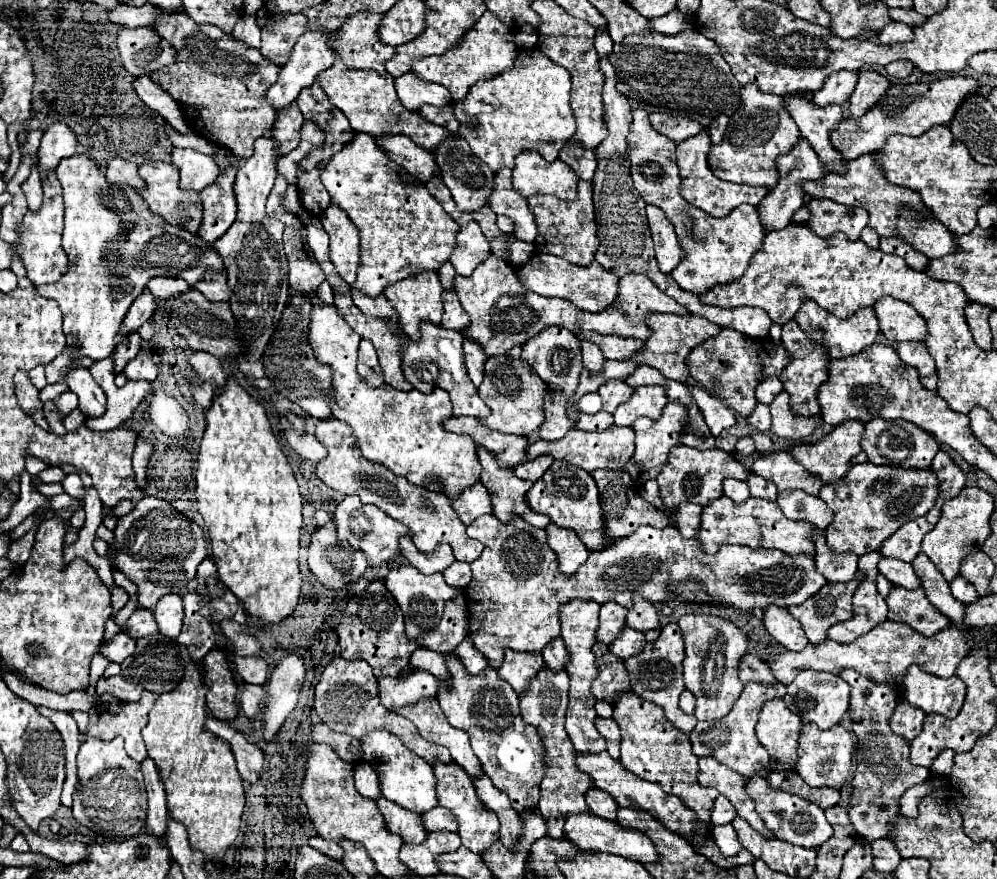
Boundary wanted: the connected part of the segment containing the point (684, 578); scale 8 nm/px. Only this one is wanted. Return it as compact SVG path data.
M495 514L481 516L467 526L467 534L477 538L485 550L483 554L471 564L473 580L465 590L467 608L469 608L469 634L477 650L489 658L489 666L497 668L501 664L505 648L513 648L517 652L533 652L541 654L543 648L559 638L559 606L571 600L593 600L599 604L617 602L625 608L633 606L633 594L643 596L649 602L669 602L675 600L675 586L693 580L701 586L711 600L719 600L723 606L731 606L741 614L751 614L753 610L767 610L769 606L787 608L793 604L805 602L809 596L817 594L827 582L815 570L813 556L789 556L775 548L749 548L749 546L731 546L725 544L719 548L717 554L707 554L701 550L701 542L685 540L677 528L651 528L641 526L631 536L617 540L615 546L605 550L593 550L583 566L575 574L563 574L559 570L557 554L547 544L547 532L543 528L535 528L525 522L521 516L513 516L509 522L501 522Z

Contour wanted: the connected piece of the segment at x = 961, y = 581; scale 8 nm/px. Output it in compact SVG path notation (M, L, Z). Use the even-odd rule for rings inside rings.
M957 576L953 582L951 582L951 594L959 600L959 602L963 602L963 604L973 604L973 602L977 602L981 596L977 594L977 590L975 590L975 586L969 582L969 580L965 580L963 576Z

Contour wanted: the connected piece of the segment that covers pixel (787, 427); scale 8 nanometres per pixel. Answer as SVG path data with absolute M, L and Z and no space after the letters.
M781 392L777 398L771 402L771 432L787 438L787 440L801 440L811 436L817 428L821 428L823 418L821 416L801 416L793 414L793 408L789 406L789 394Z

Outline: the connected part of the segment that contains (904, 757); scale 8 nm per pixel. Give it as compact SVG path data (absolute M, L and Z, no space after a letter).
M843 670L841 678L851 686L849 714L853 720L853 732L857 734L855 750L855 776L851 782L851 808L849 820L857 834L869 842L887 836L887 824L899 814L899 798L915 784L929 778L929 768L913 766L909 762L909 742L889 730L889 714L897 706L897 696L891 686L877 686L855 670Z

